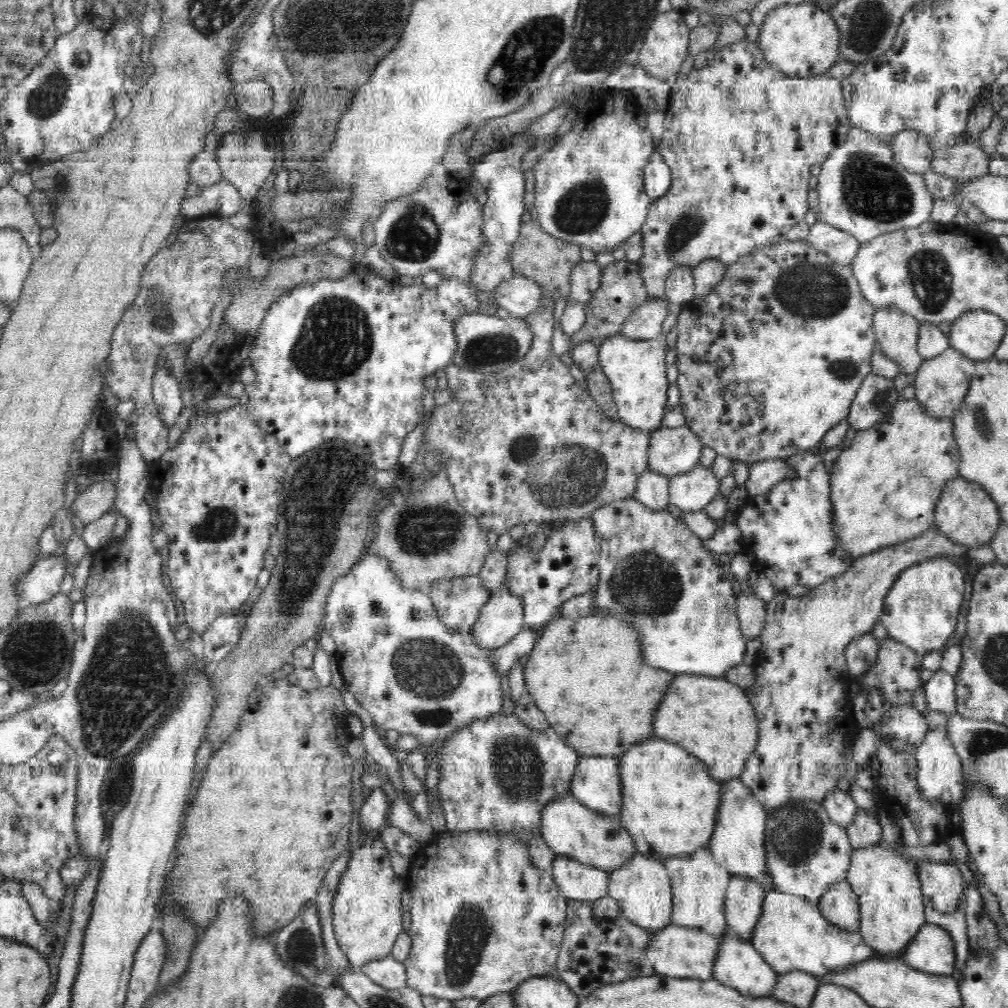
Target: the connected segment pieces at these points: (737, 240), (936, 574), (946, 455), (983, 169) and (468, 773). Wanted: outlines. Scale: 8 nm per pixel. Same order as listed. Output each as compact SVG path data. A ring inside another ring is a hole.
M746 39L721 47L703 69L692 68L688 74L671 81L672 98L665 111L664 135L660 139L659 154L668 164L672 176L672 185L664 197L653 200L652 208L647 214L646 222L640 228L643 253L639 258L639 270L649 300L662 300L665 297L665 285L668 276L677 266L688 266L693 269L702 261L720 261L722 265L734 265L743 256L752 254L764 247L780 244L787 239L789 230L805 219L809 212L808 184L812 166L821 164L830 152L843 144L853 127L847 107L843 101L843 87L839 79L832 78L826 72L819 75L788 75L767 62L763 51L756 42Z
M928 559L904 570L887 592L879 619L890 639L922 656L943 648L956 631L957 615L964 600L965 574L958 564L954 565L946 559Z
M901 398L888 418L866 430L859 430L829 470L833 530L838 533L847 553L857 559L872 551L910 541L934 526L936 503L946 482L959 476L960 461L953 421L928 414L926 407L916 398Z
M958 144L934 151L931 170L953 181L968 181L988 174L991 156L978 144Z
M502 711L496 715L490 715L489 717L477 717L472 719L469 723L464 723L461 727L454 729L451 733L445 736L446 746L440 750L442 752L442 780L440 780L440 794L438 798L443 808L443 814L445 816L447 830L452 833L461 832L493 832L495 836L512 836L515 840L519 840L521 844L528 844L528 840L531 838L531 832L539 832L539 828L542 826L542 812L548 804L556 800L558 797L570 796L571 782L576 774L576 768L578 768L578 762L581 759L579 752L576 752L575 748L568 745L562 735L549 725L545 729L532 729L528 727L526 723L522 721L516 714L504 715Z

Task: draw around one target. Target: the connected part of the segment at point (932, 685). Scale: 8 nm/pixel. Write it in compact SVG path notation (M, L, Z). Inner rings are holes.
M942 669L934 673L932 678L924 684L927 708L934 712L944 712L949 716L956 714L954 677Z

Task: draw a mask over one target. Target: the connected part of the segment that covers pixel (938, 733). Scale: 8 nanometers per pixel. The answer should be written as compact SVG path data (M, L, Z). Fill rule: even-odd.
M947 726L940 730L928 731L922 744L916 748L916 761L918 761L918 785L920 791L930 801L940 798L946 804L959 805L965 792L960 759L947 737Z

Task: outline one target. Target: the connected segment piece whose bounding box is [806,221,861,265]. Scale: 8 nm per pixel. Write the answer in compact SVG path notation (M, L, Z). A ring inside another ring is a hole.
M820 221L809 228L806 240L841 265L850 265L861 245L852 234Z

